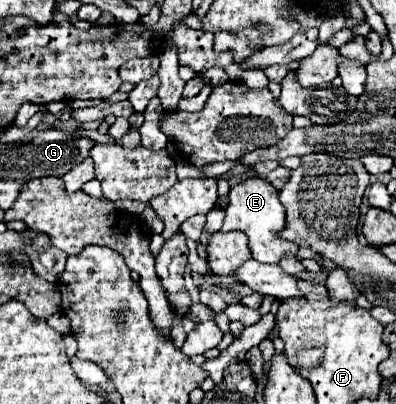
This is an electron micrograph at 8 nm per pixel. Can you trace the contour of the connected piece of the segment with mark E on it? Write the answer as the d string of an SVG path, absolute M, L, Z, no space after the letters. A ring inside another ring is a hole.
M252 178L230 190L230 206L226 208L222 232L232 232L232 230L244 232L250 240L250 250L254 260L264 264L278 264L282 258L296 258L302 262L302 258L298 258L298 246L280 238L284 226L286 226L284 206L280 204L278 190L272 184L260 178Z

